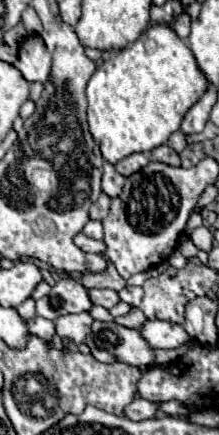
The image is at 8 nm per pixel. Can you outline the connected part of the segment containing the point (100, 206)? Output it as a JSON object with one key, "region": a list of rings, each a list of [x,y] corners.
{"region":[[[101,193],[99,199],[97,199],[97,201],[93,203],[93,207],[91,207],[91,219],[103,221],[103,219],[107,217],[107,213],[109,213],[109,205],[111,205],[111,197],[105,195],[105,193]]]}

